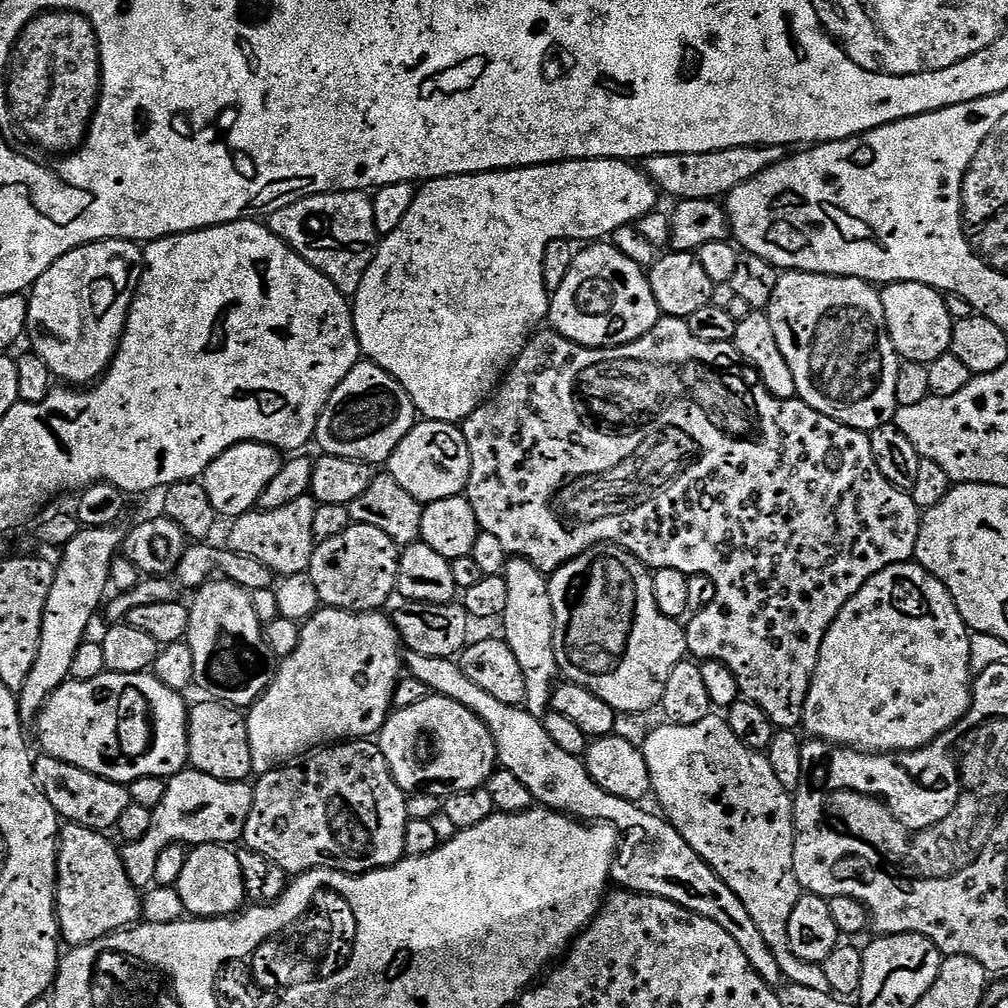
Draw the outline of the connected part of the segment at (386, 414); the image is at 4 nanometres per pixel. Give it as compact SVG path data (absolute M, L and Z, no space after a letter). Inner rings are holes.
M371 362L353 366L342 378L338 390L322 410L316 427L315 443L326 456L364 460L373 466L383 465L394 454L398 442L418 423L418 413L410 394L390 375Z

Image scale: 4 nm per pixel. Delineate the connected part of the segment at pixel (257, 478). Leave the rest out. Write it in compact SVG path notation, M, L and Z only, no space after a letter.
M235 444L228 448L210 466L206 466L202 483L206 494L210 497L210 506L214 506L217 517L235 518L253 511L262 498L262 490L276 477L282 463L279 448L271 448L268 444Z

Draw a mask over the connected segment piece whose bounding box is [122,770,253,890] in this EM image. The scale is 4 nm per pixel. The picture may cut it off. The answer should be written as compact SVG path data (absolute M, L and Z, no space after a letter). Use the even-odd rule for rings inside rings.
M185 770L171 777L166 786L166 798L152 809L150 831L146 838L133 844L124 844L122 855L128 877L134 886L148 890L154 884L154 866L162 850L171 844L195 846L197 844L235 845L244 835L246 818L252 809L251 783L242 780L219 780L195 770Z

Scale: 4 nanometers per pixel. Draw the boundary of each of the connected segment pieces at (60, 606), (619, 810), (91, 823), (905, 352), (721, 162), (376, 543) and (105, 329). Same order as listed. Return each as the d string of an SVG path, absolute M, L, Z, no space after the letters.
M120 526L81 527L80 532L70 538L70 542L62 545L60 561L54 565L56 573L50 586L50 598L46 600L38 658L34 658L34 666L18 693L21 721L35 721L47 700L69 679L74 654L78 651L78 646L86 643L87 636L84 635L87 634L96 611L99 608L101 611L109 595L112 560L121 551L126 540L125 529L122 529Z
M408 652L406 656L406 672L409 677L425 683L429 693L445 696L466 706L479 720L488 725L490 734L496 743L496 758L499 767L510 770L516 775L526 790L530 790L533 801L537 805L553 812L562 812L573 820L581 822L599 822L601 825L613 824L624 835L624 845L620 853L615 853L612 862L611 879L616 880L621 889L630 892L643 892L645 896L666 898L694 914L702 914L702 918L710 918L717 926L722 926L734 942L738 942L742 954L758 970L758 974L767 984L776 986L781 983L780 967L774 958L770 946L766 946L766 938L758 926L754 926L754 918L742 906L742 898L714 874L714 870L696 853L678 834L674 825L669 824L663 815L655 811L647 812L639 803L623 800L614 794L606 794L594 778L586 770L583 759L574 754L566 754L546 734L543 719L531 716L527 708L518 704L498 702L486 690L480 689L475 682L470 682L459 663L452 658L430 658L426 654Z
M47 754L35 757L36 784L46 794L50 806L54 806L61 821L78 826L86 826L95 832L107 833L115 829L118 818L126 806L133 804L129 785L119 784L113 780L102 778L98 774L90 774L73 764L62 762Z
M918 282L889 284L880 292L882 310L886 314L886 326L894 342L896 352L904 360L919 364L934 362L952 346L952 325L954 319L947 312L943 295L936 289Z
M762 144L747 148L727 148L706 154L658 154L643 161L643 171L661 193L669 192L675 198L706 198L715 200L727 197L734 186L758 175L762 170L784 159L785 149L779 144Z
M350 525L335 538L319 541L312 549L306 575L318 590L321 605L347 612L374 612L397 591L401 549L378 526Z
M99 240L70 250L38 282L33 284L28 296L27 339L32 339L31 351L46 362L57 381L72 386L88 386L100 379L112 364L126 320L130 314L132 299L144 273L144 248L135 240Z

